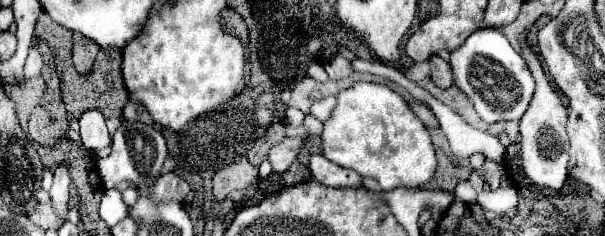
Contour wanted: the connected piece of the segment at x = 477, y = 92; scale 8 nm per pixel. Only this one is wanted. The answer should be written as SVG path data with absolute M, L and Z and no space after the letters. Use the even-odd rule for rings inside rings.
M497 28L475 30L449 58L455 86L471 100L481 120L495 124L503 120L519 120L533 96L535 80L527 68L527 62L513 50L509 40Z

